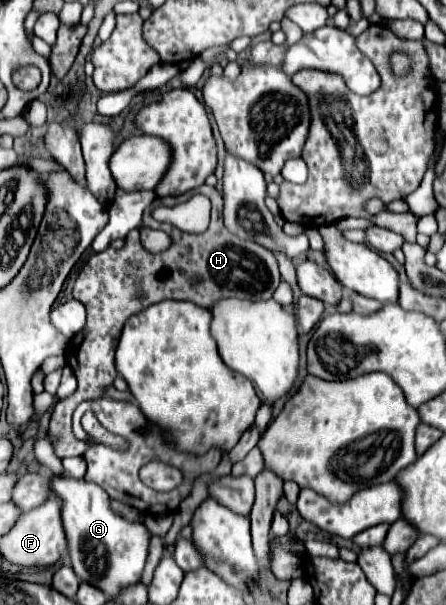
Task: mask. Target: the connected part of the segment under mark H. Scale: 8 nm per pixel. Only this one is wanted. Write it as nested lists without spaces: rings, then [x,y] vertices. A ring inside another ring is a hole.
[[[199,186],[191,192],[185,192],[181,196],[169,196],[169,198],[155,198],[155,202],[145,210],[145,226],[147,228],[159,228],[169,234],[171,246],[159,254],[153,254],[145,250],[139,238],[139,230],[131,230],[125,238],[125,248],[107,248],[99,254],[93,254],[89,262],[81,268],[75,286],[73,296],[75,300],[83,302],[87,306],[89,322],[85,330],[77,336],[77,354],[67,354],[71,360],[73,374],[77,378],[77,390],[65,398],[59,400],[53,408],[51,422],[47,428],[47,436],[51,438],[51,446],[59,458],[65,456],[83,456],[85,450],[91,446],[91,442],[77,440],[71,434],[71,416],[75,408],[83,400],[93,398],[105,398],[105,390],[113,386],[115,378],[119,376],[115,368],[115,350],[119,344],[119,336],[123,332],[123,324],[137,312],[149,308],[151,304],[157,304],[161,300],[189,300],[203,308],[213,308],[223,298],[241,298],[241,300],[269,300],[273,298],[273,292],[279,286],[279,266],[271,250],[265,246],[253,242],[253,240],[241,240],[235,234],[231,234],[223,224],[223,196],[211,188],[211,186]],[[195,194],[205,194],[211,200],[211,224],[201,234],[187,234],[175,228],[173,224],[161,224],[157,222],[151,212],[157,206],[175,206],[185,200],[189,200]]]

